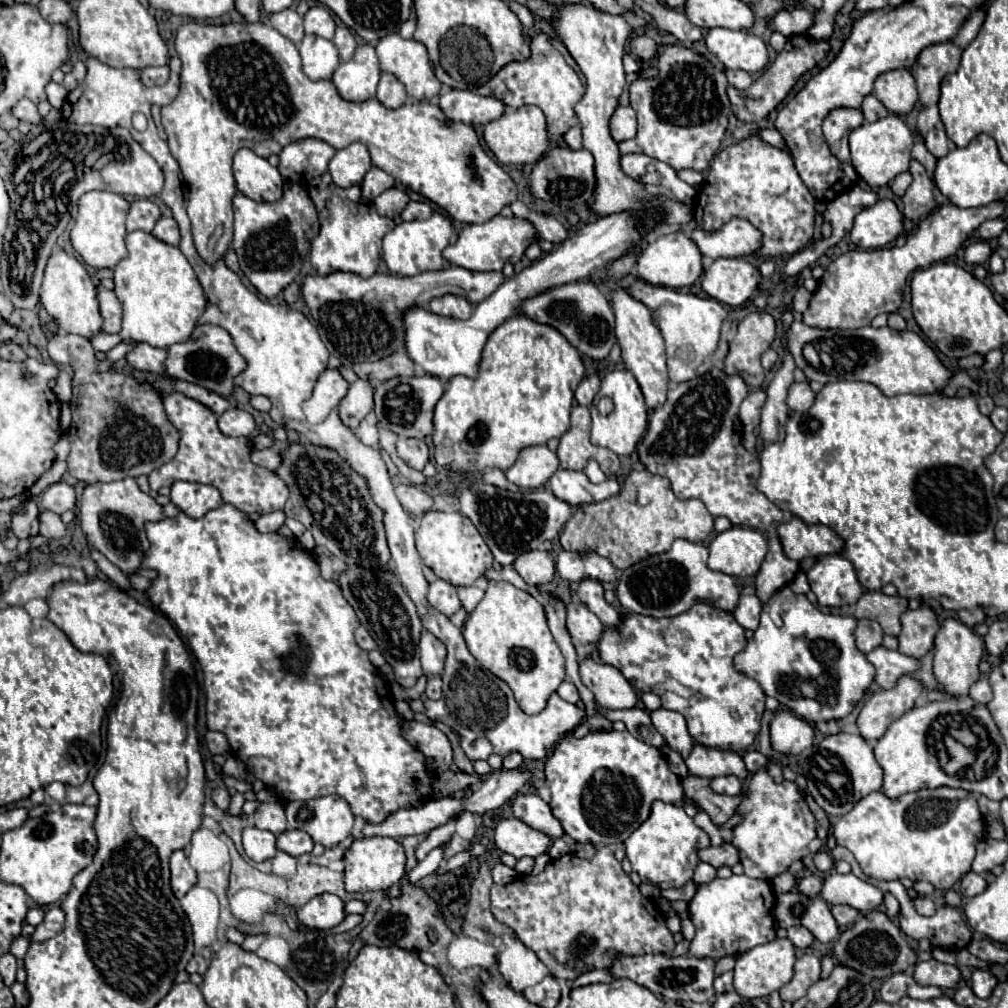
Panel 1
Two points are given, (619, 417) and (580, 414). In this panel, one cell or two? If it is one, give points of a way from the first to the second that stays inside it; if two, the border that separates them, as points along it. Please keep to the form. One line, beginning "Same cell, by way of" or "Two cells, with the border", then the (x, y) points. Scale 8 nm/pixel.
Two cells, with the border (589, 408), (592, 419), (591, 443), (606, 447), (621, 458)

